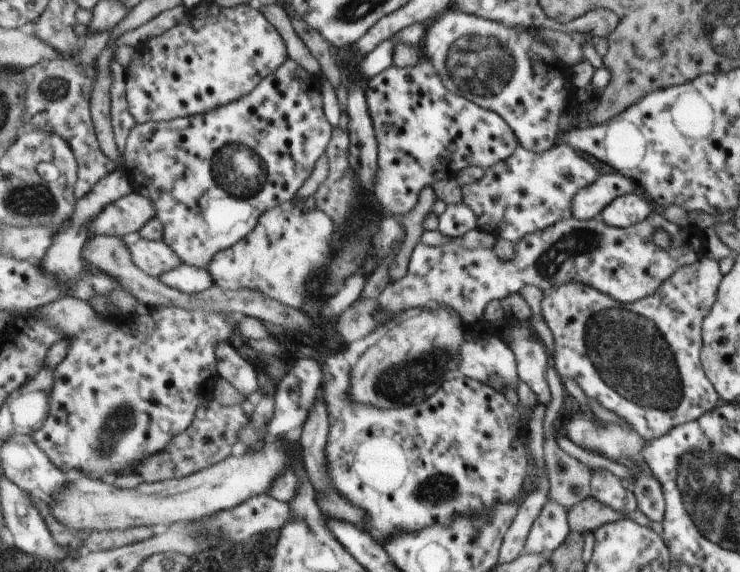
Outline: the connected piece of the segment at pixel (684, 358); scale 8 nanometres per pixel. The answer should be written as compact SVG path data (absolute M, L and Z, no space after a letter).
M706 255L697 258L693 263L683 264L677 268L677 273L673 274L672 278L664 283L657 290L657 293L651 294L648 297L641 298L641 301L634 301L629 303L615 302L609 296L585 286L585 284L561 284L555 286L549 292L543 293L541 300L541 317L547 325L547 328L553 335L553 362L554 368L559 375L562 382L566 379L573 379L579 386L581 391L588 399L595 400L600 406L613 412L620 419L624 420L629 426L637 432L644 440L652 440L653 438L660 438L663 434L668 434L673 426L686 424L690 421L697 421L697 418L704 416L714 409L720 403L720 396L709 380L705 378L703 370L701 370L701 362L699 362L699 350L701 350L701 320L707 316L707 312L716 303L716 293L719 289L720 282L723 276L720 274L719 263L715 259L708 259Z

